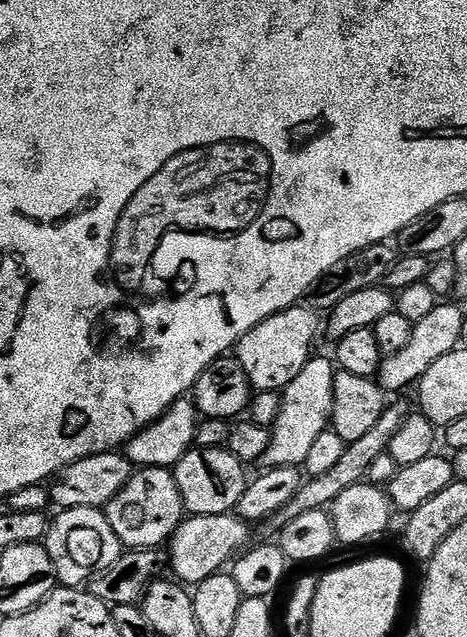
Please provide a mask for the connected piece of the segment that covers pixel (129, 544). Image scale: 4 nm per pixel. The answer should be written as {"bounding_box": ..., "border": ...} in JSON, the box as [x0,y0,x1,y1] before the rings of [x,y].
{"bounding_box":[103,468,187,550],"border":[[[142,468],[134,471],[129,485],[115,498],[111,498],[111,502],[105,505],[103,511],[107,522],[111,522],[111,530],[115,530],[126,549],[157,550],[168,545],[175,530],[187,516],[179,486],[168,468]]]}

